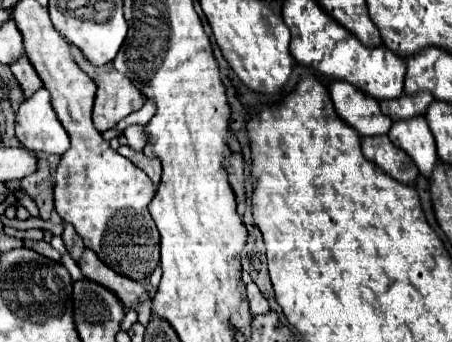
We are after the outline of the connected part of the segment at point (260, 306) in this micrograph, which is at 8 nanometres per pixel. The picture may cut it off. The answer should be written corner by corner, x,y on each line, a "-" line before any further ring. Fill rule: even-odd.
248,283
246,289
248,289
248,307
250,307
250,313
252,313
252,315
270,311
268,301
262,297
262,293
260,293
258,287
256,287
256,283

